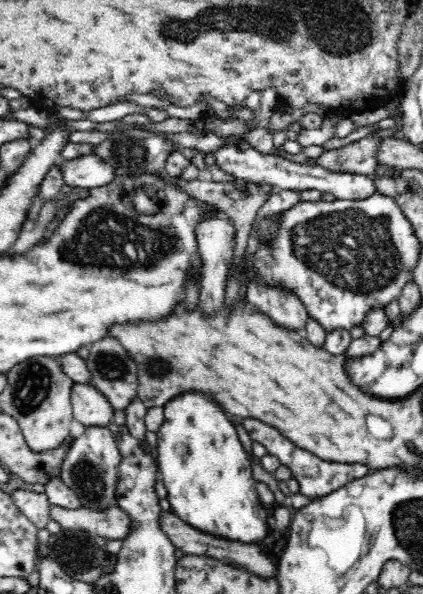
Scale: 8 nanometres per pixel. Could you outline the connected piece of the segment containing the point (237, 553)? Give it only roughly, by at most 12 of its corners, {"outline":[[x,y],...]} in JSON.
{"outline":[[161,512],[158,526],[174,547],[212,557],[260,578],[276,564],[256,544],[210,534]]}

